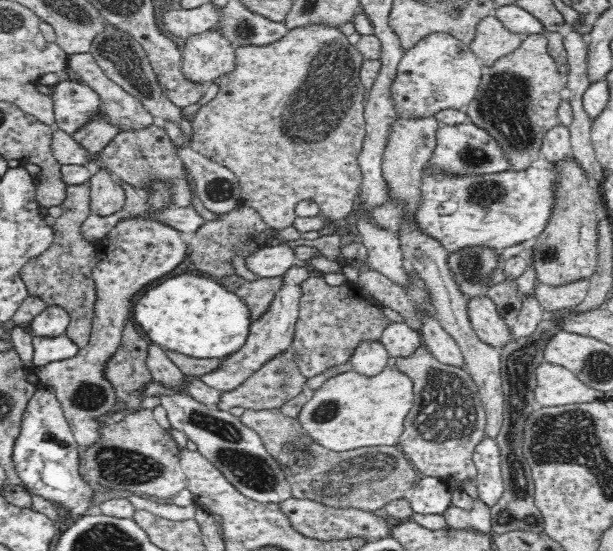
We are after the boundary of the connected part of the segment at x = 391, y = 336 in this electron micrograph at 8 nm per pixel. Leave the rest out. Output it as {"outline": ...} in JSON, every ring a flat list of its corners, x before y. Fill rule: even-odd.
{"outline":[[392,322,383,330,381,344,395,360,412,358,414,352,424,345,417,330,400,322]]}

